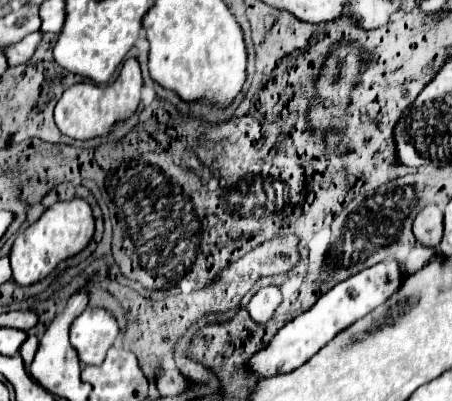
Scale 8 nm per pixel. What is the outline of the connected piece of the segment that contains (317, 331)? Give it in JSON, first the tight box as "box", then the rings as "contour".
{"box":[250,261,404,377],"contour":[[[392,261],[392,263],[376,263],[376,265],[348,277],[346,281],[338,283],[334,289],[324,293],[314,303],[312,309],[304,311],[294,321],[286,323],[272,337],[268,347],[264,347],[260,353],[256,353],[250,359],[252,371],[260,377],[272,377],[276,373],[288,373],[288,371],[296,369],[306,359],[310,359],[314,353],[318,353],[318,349],[322,349],[322,345],[330,343],[338,333],[342,333],[342,329],[348,329],[354,321],[366,317],[366,313],[372,313],[378,305],[384,305],[386,301],[390,301],[390,297],[400,289],[402,279],[404,279],[404,275],[400,271],[400,263]]]}

